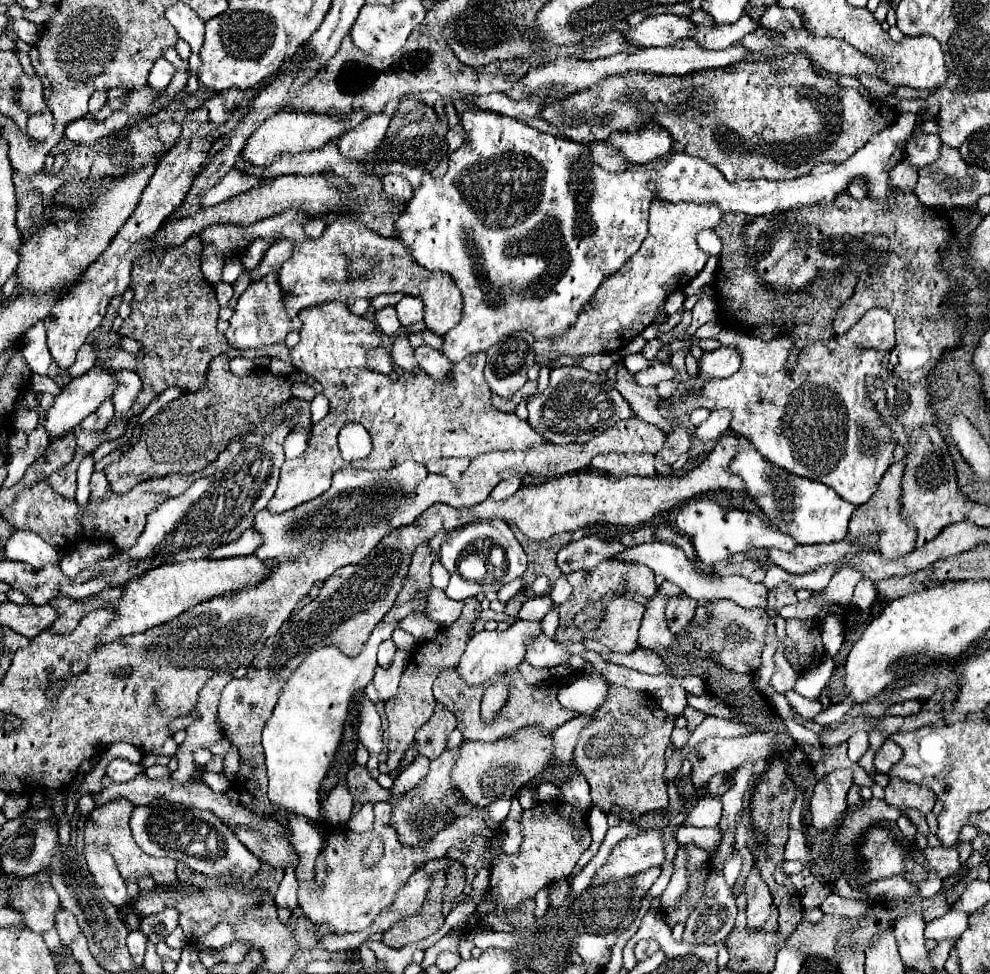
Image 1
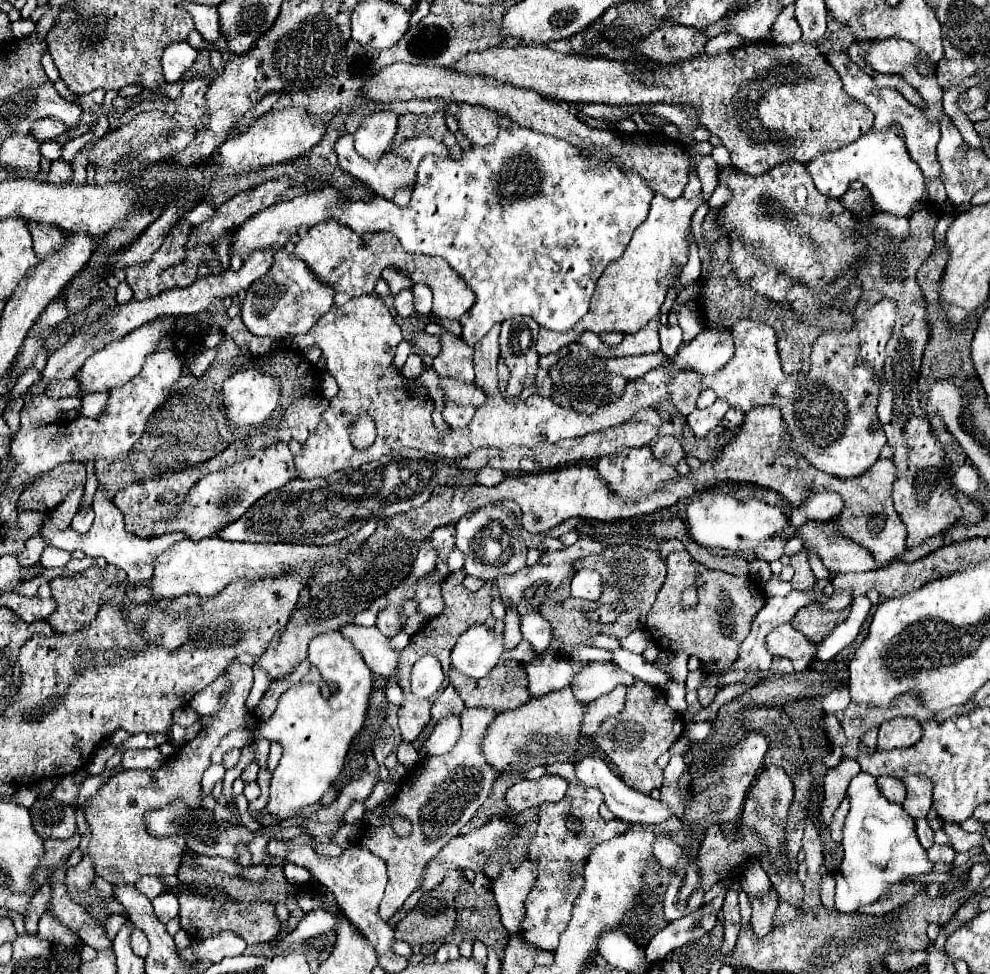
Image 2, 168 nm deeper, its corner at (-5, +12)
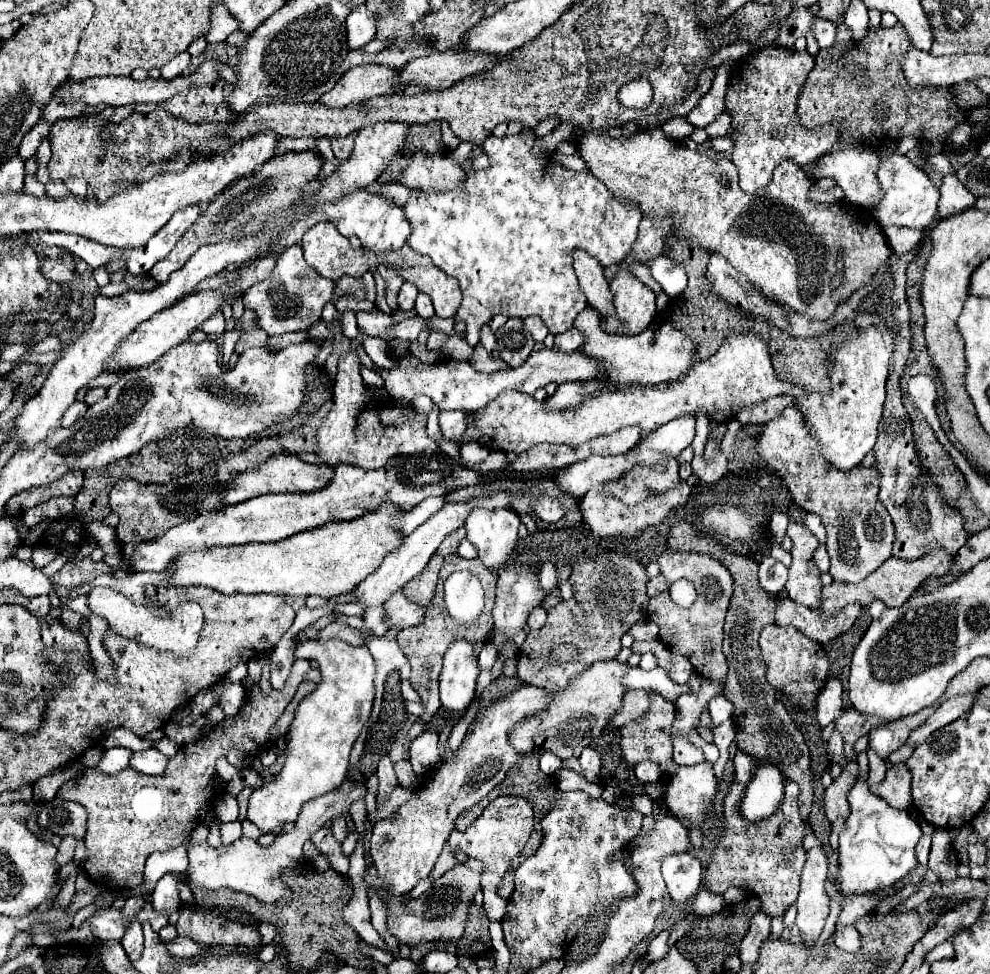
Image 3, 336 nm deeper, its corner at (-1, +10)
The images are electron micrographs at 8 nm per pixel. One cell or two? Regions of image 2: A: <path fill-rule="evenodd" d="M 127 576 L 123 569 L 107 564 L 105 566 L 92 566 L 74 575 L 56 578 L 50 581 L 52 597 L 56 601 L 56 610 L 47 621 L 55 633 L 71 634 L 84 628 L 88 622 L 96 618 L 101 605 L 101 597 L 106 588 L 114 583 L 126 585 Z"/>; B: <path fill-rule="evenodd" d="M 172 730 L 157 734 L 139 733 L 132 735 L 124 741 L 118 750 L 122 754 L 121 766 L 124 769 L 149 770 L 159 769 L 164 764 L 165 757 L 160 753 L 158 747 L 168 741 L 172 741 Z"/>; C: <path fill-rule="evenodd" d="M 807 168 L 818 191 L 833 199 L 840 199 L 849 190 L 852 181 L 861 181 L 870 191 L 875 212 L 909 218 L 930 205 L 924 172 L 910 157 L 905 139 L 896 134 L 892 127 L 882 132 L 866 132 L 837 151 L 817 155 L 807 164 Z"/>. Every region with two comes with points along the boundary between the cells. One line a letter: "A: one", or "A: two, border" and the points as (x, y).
A: one
B: two, border (157, 748), (130, 748), (125, 751)
C: one

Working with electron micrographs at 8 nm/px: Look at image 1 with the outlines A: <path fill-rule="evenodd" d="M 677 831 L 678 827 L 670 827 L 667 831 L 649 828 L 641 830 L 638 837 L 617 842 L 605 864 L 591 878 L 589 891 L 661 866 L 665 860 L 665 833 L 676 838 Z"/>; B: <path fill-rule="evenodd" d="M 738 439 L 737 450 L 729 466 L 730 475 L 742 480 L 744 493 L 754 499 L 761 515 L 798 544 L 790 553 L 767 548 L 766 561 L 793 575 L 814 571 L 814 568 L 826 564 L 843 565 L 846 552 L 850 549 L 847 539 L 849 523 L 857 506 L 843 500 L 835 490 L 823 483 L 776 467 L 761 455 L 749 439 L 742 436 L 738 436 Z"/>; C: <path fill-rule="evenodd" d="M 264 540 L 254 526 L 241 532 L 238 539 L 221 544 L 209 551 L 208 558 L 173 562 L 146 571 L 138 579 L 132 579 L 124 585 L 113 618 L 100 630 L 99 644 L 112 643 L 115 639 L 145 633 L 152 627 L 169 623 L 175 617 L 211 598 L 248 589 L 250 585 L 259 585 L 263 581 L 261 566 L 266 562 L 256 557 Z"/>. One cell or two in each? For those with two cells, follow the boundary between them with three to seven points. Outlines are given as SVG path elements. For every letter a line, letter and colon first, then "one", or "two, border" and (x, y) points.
A: one
B: two, border (846, 539), (828, 543), (798, 545)
C: two, border (255, 556), (249, 554), (218, 559), (207, 558)

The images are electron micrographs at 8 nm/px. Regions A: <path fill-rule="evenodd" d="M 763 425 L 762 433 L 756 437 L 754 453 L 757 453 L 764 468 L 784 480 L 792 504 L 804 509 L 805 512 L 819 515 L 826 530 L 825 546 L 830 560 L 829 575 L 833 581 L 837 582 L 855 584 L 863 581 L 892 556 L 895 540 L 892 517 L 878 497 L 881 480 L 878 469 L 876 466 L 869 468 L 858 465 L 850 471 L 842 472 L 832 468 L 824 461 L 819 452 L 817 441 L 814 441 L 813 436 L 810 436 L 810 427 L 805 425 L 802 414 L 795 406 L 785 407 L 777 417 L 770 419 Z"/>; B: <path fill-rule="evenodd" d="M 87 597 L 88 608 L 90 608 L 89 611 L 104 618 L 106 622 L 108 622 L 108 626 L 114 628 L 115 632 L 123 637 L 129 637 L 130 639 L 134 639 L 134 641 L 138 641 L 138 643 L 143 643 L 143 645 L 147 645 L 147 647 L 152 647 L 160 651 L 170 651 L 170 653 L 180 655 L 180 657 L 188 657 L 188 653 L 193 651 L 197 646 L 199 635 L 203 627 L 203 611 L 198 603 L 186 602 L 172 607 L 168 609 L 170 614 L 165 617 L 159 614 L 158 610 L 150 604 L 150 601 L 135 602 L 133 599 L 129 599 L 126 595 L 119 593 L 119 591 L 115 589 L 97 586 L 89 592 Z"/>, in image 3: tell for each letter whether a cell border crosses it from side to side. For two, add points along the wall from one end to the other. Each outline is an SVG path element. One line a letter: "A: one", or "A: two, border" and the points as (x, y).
A: one
B: one

